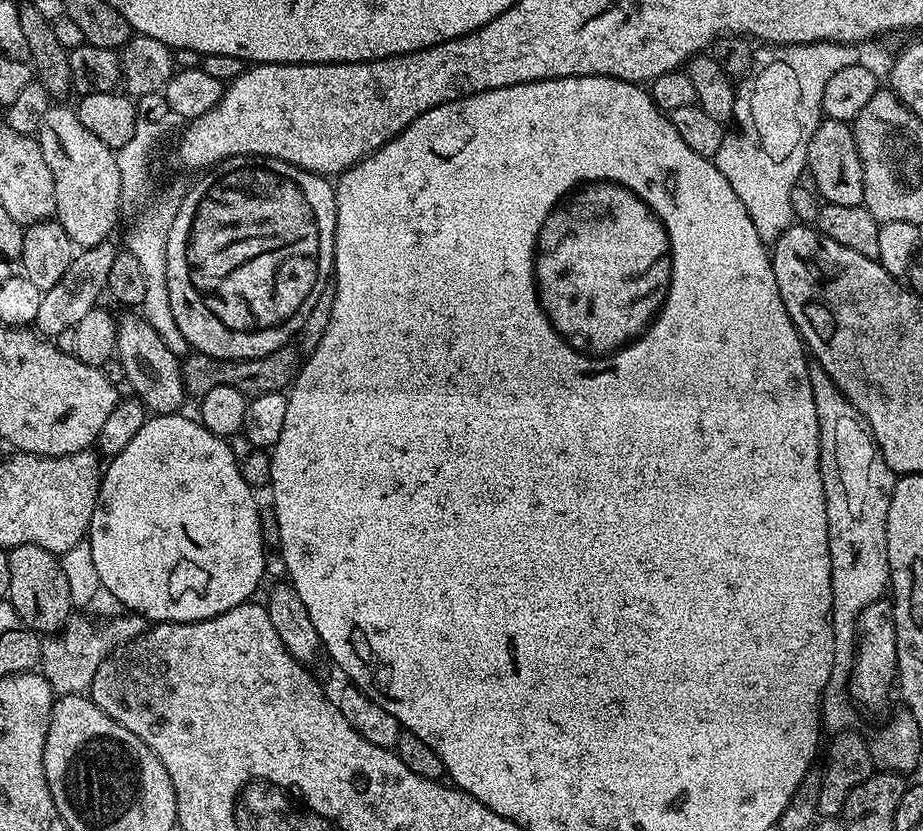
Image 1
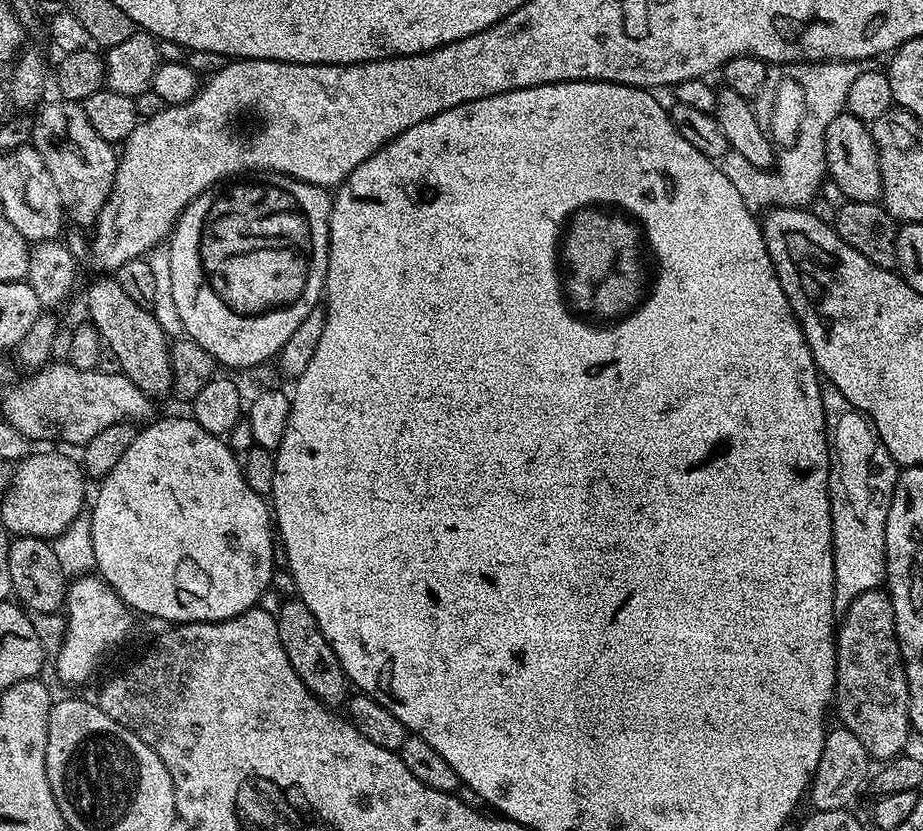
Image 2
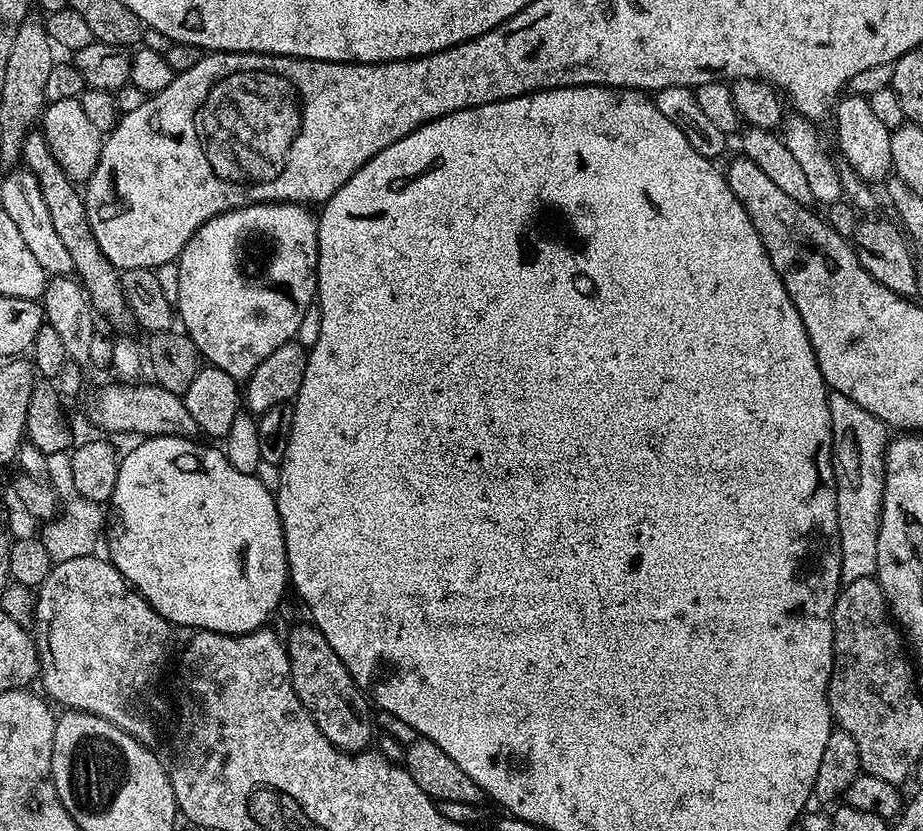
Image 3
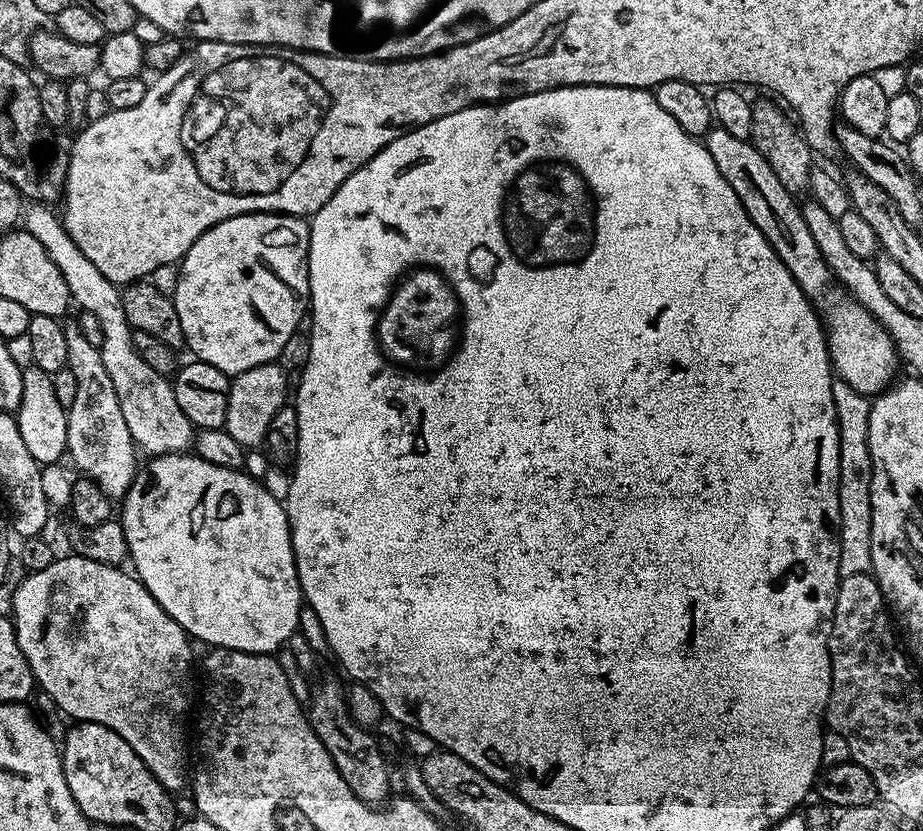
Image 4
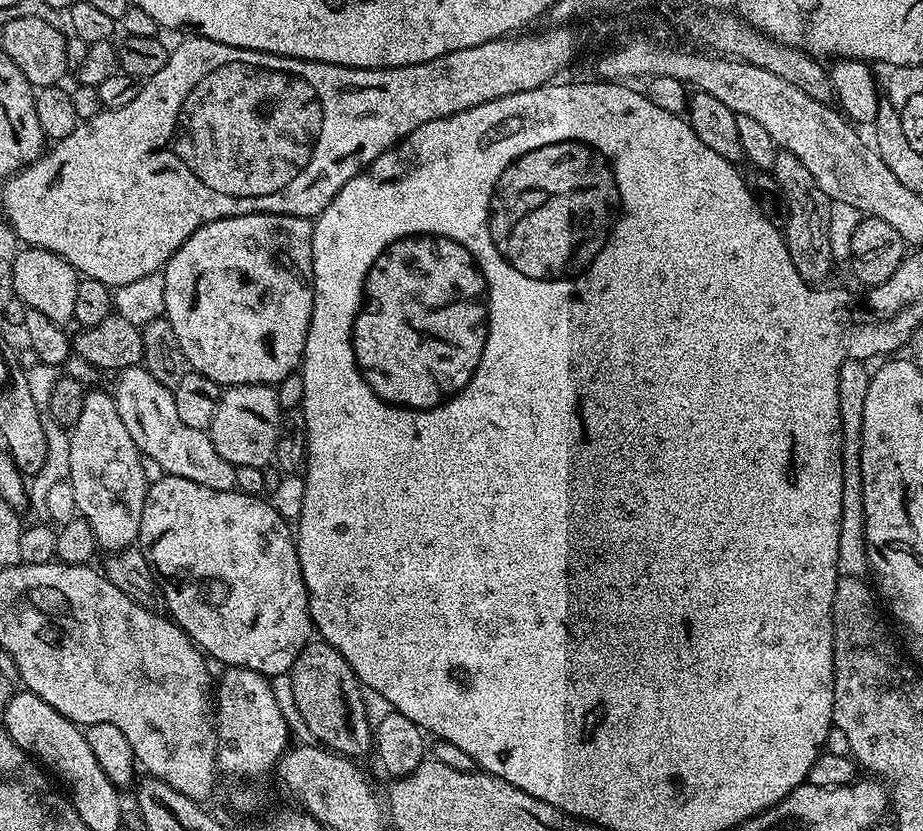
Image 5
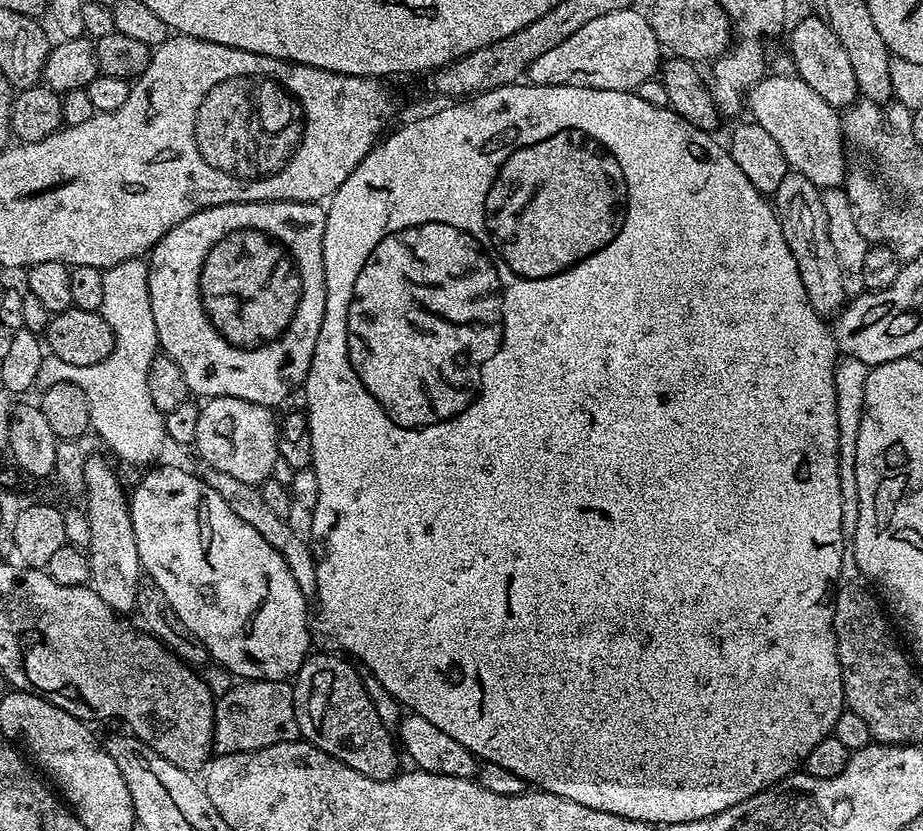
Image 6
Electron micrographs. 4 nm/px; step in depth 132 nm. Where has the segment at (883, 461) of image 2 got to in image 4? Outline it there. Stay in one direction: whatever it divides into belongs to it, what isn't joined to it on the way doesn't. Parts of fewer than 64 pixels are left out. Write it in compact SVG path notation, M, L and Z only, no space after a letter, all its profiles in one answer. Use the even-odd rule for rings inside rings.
M836 378L832 381L836 425L840 435L840 485L838 486L838 506L840 507L840 575L841 577L871 573L870 554L870 446L868 445L868 423L872 405L869 397L858 394L854 386Z

